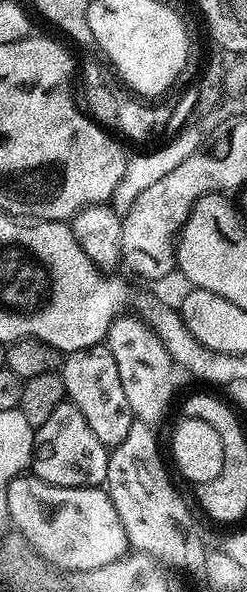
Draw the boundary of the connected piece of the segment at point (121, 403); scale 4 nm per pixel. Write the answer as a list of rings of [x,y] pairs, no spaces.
[[[95,347],[67,353],[61,362],[60,372],[68,400],[80,407],[80,415],[84,415],[88,427],[92,427],[96,439],[100,439],[100,443],[107,447],[124,443],[128,427],[136,418],[132,407],[128,407],[128,399],[120,383],[120,371],[116,368],[116,359],[112,359],[109,349]]]

